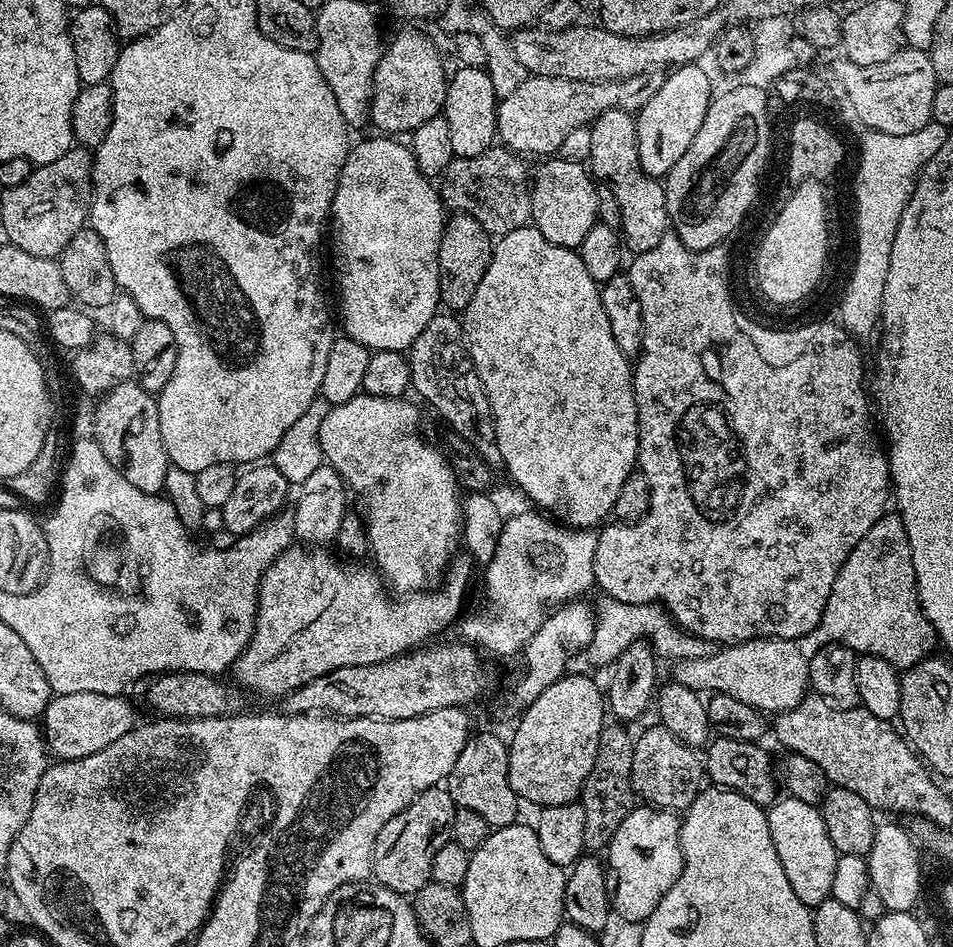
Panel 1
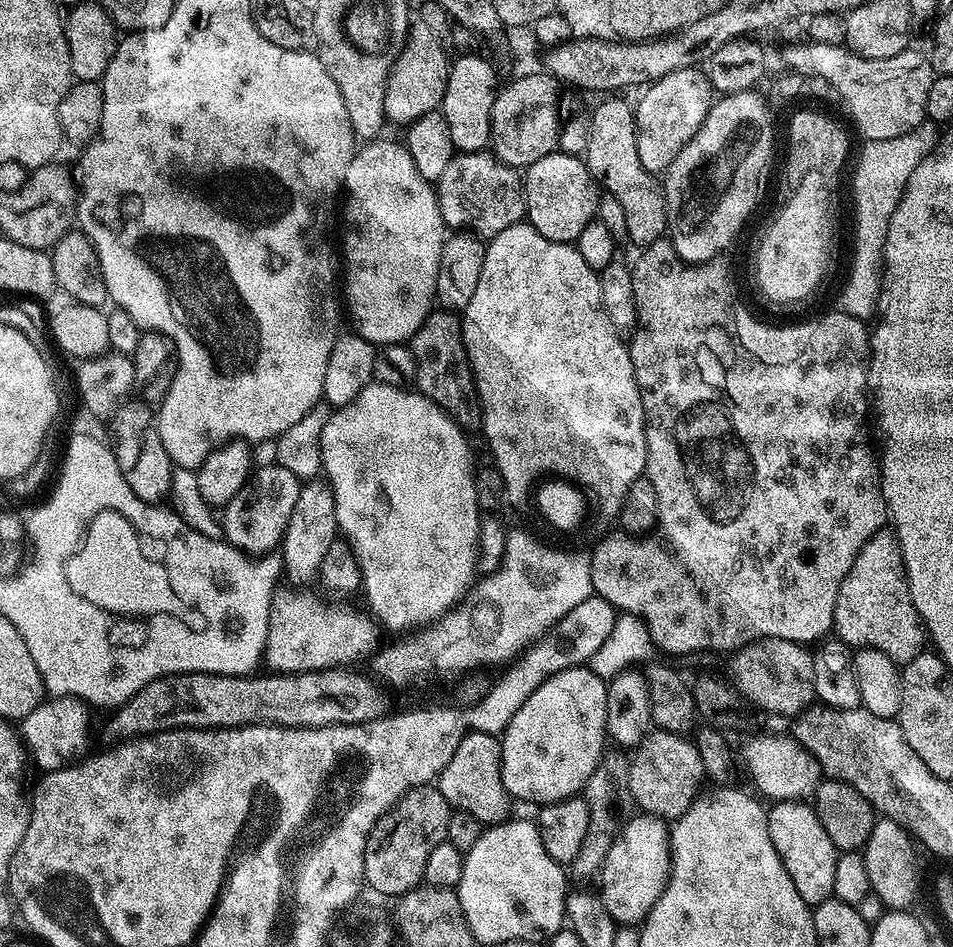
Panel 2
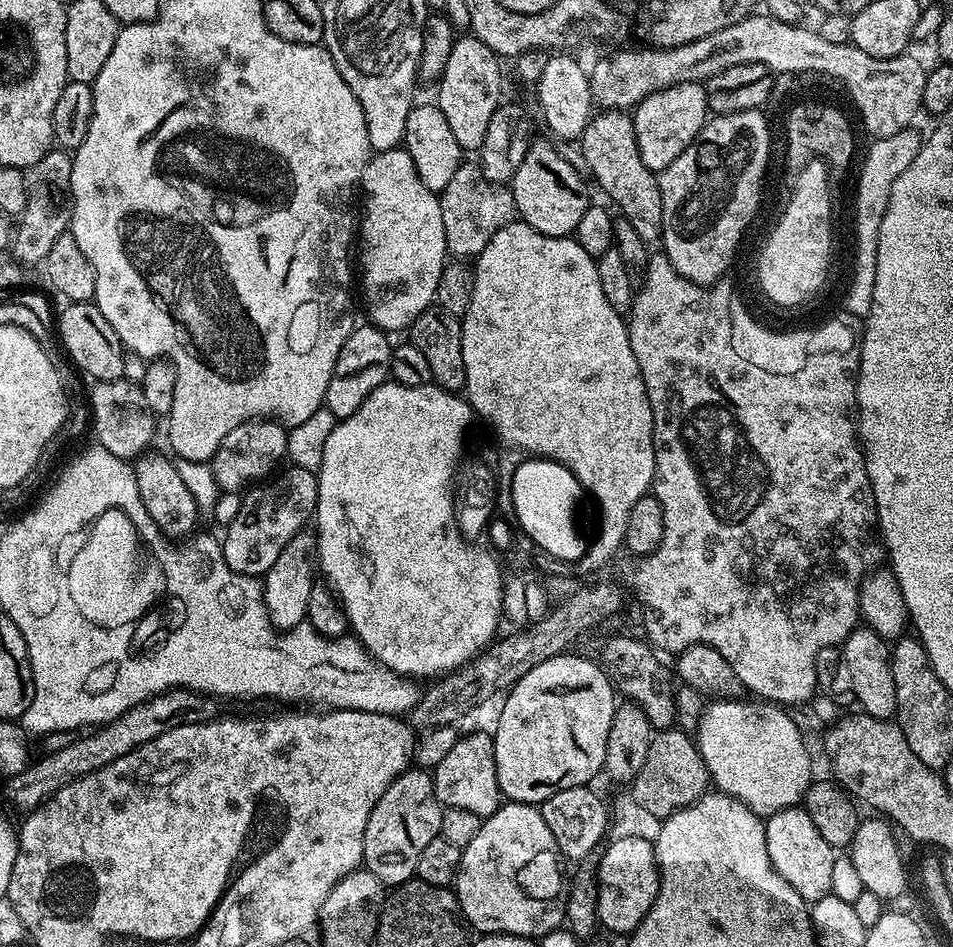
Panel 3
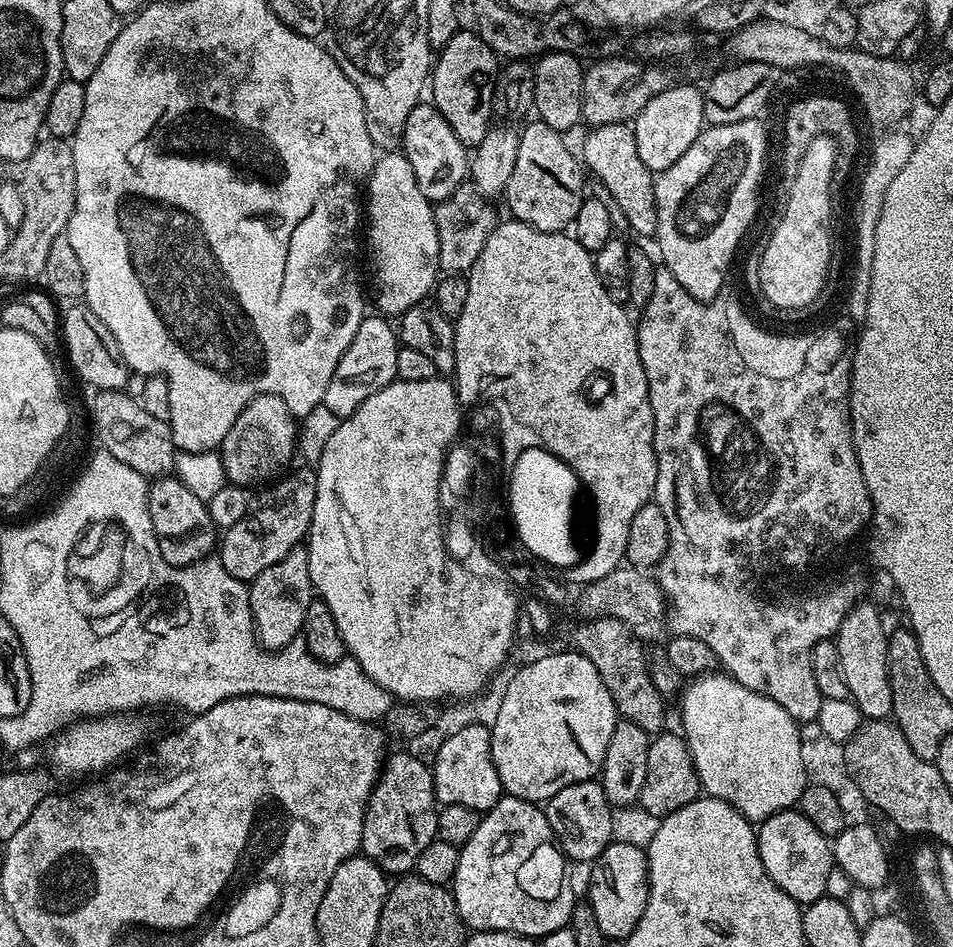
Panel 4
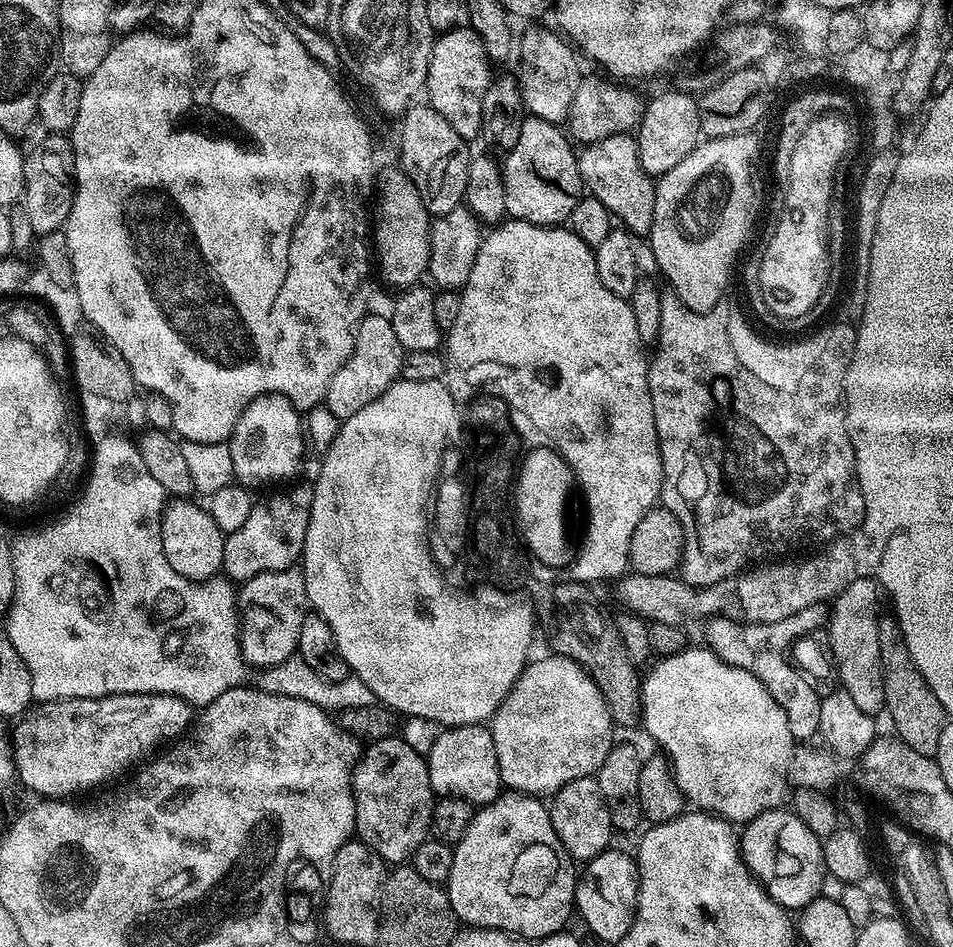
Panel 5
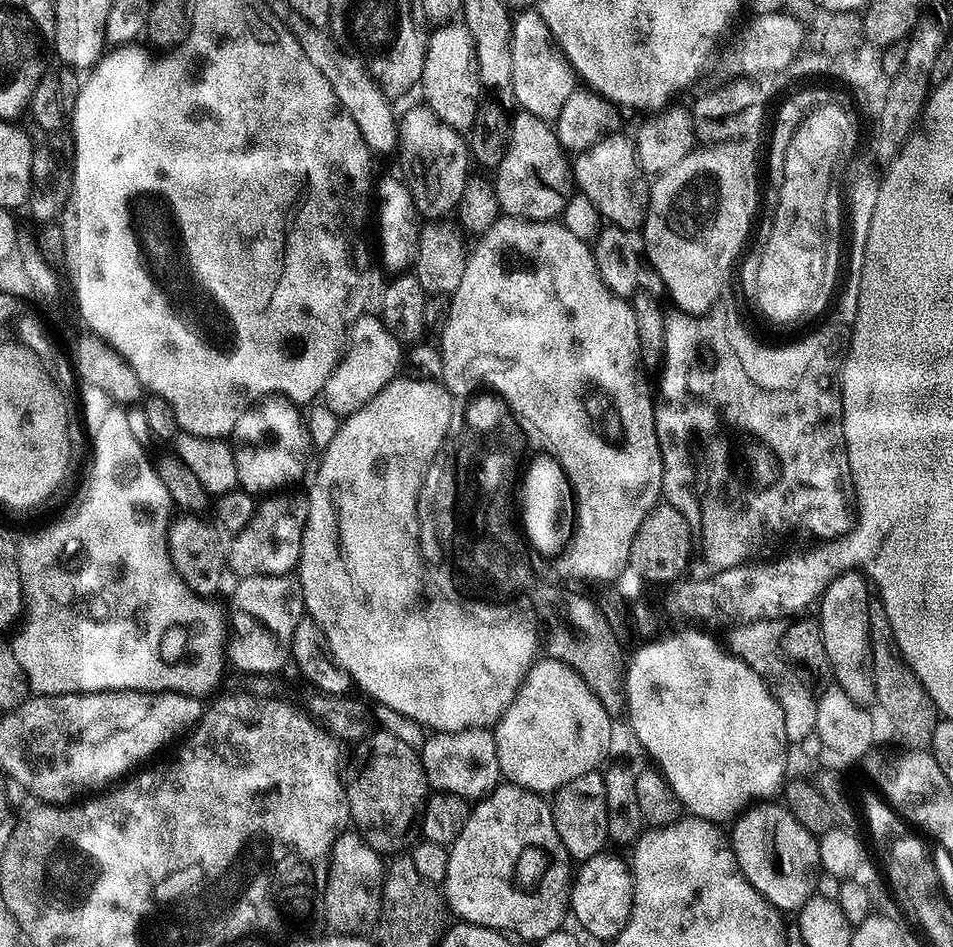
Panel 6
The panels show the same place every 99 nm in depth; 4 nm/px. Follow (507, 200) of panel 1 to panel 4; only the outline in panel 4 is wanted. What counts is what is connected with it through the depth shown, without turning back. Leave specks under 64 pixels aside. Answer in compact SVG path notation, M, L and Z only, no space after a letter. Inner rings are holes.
M465 182L450 194L450 198L439 201L435 205L436 225L438 226L438 262L440 272L449 276L467 274L474 266L478 254L482 254L482 246L486 246L486 238L496 229L498 217L492 209L493 201L483 196L475 184Z

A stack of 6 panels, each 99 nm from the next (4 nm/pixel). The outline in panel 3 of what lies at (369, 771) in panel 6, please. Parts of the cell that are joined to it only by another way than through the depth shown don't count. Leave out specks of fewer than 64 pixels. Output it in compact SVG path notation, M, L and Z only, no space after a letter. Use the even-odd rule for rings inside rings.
M420 766L409 767L378 798L364 835L363 867L372 872L385 886L405 884L416 875L418 857L422 849L440 835L444 808L436 796L433 773Z

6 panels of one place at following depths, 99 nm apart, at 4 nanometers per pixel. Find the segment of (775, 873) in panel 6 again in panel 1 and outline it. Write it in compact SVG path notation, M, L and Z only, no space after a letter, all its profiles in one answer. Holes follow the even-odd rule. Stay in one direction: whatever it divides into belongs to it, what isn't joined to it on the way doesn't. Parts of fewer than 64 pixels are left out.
M791 794L781 795L767 805L770 838L774 838L774 850L778 850L778 862L786 870L790 887L807 908L815 910L832 895L834 886L834 866L838 855L830 834L826 834L826 822L819 807L802 802Z

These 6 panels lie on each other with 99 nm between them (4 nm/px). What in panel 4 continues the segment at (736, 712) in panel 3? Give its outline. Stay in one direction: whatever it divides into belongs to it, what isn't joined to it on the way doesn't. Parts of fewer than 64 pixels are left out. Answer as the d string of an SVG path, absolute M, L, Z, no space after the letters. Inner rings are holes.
M701 674L691 681L692 684L684 692L684 729L682 735L688 742L688 749L692 755L694 762L694 770L696 777L700 779L700 787L709 796L713 796L715 800L727 800L740 811L747 820L753 822L763 822L769 820L774 814L779 812L787 812L795 809L800 803L800 795L804 793L805 786L801 783L800 771L800 753L798 751L799 732L797 721L793 720L790 714L786 714L786 710L782 710L782 706L778 702L774 702L769 696L764 696L761 692L750 690L746 686L742 686L737 680L732 679L727 674Z

